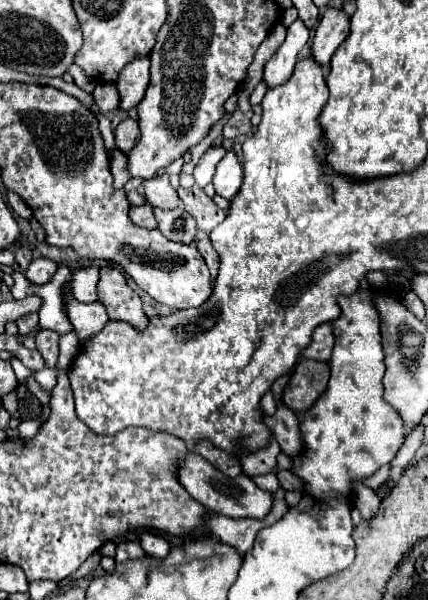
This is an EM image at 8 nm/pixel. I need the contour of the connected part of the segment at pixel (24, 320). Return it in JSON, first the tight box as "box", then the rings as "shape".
{"box":[16,313,40,335],"shape":[[[38,313],[22,315],[22,317],[16,321],[16,325],[18,325],[18,335],[26,335],[26,333],[30,333],[30,331],[34,331],[34,329],[40,329],[40,325],[38,325]]]}

